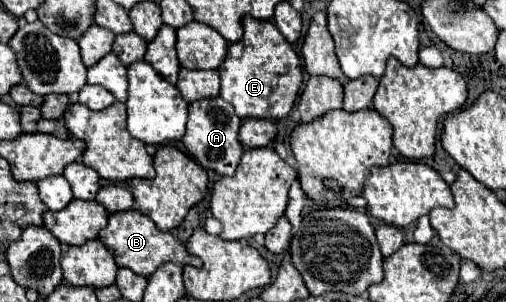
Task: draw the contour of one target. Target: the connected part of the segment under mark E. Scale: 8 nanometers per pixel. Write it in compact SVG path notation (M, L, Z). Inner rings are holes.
M244 17L244 37L228 47L228 55L220 65L220 97L232 103L238 117L248 119L284 119L304 81L302 59L276 29L272 21L260 21L254 17Z

